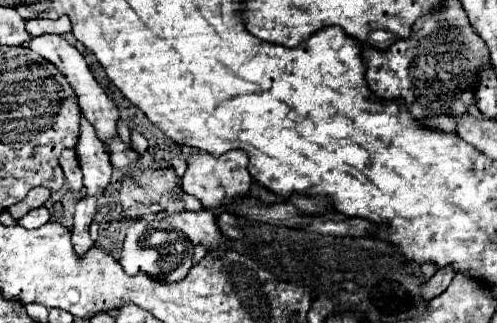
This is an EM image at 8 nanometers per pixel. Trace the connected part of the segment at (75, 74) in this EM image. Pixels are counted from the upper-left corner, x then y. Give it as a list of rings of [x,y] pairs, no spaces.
[[[43,34],[43,36],[31,38],[29,48],[31,48],[33,52],[37,52],[39,56],[43,56],[47,62],[55,64],[61,74],[65,74],[67,82],[71,84],[73,92],[77,94],[81,112],[83,112],[85,118],[95,126],[95,132],[97,132],[99,140],[107,144],[111,138],[115,138],[115,136],[117,136],[119,110],[117,110],[117,106],[113,104],[113,100],[103,92],[103,88],[97,84],[97,80],[93,78],[89,66],[87,66],[87,62],[85,62],[85,58],[79,54],[79,50],[77,50],[75,46],[71,46],[63,36],[55,36],[55,34]]]

